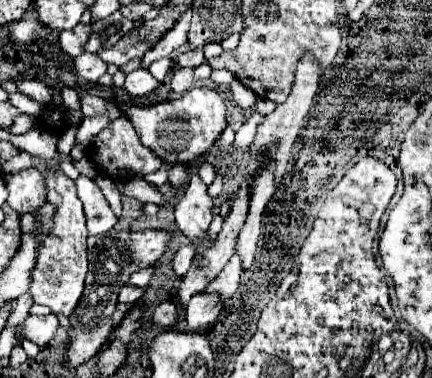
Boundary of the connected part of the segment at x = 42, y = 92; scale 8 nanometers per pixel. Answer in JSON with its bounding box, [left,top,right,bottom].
[20,80,50,102]

